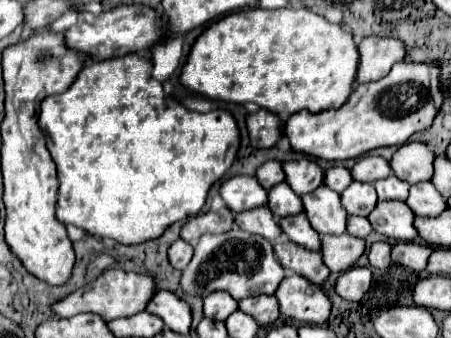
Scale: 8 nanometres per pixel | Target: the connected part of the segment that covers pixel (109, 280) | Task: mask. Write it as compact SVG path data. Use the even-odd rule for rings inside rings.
M108 269L94 283L82 287L80 291L74 291L66 299L54 303L52 311L56 317L74 317L80 313L98 313L104 317L104 321L112 321L118 317L132 317L132 315L144 311L148 305L148 299L152 299L152 295L156 291L158 291L156 283L150 275Z

